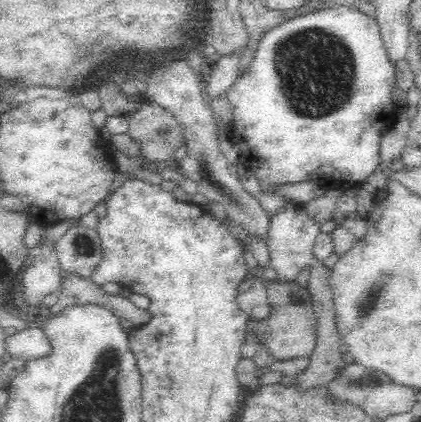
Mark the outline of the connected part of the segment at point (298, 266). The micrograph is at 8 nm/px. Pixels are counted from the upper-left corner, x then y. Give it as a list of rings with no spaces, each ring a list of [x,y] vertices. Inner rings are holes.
[[[293,201],[287,203],[285,212],[273,216],[266,245],[269,249],[269,266],[276,272],[274,280],[295,284],[299,272],[310,268],[314,262],[314,246],[320,231],[320,225]]]

